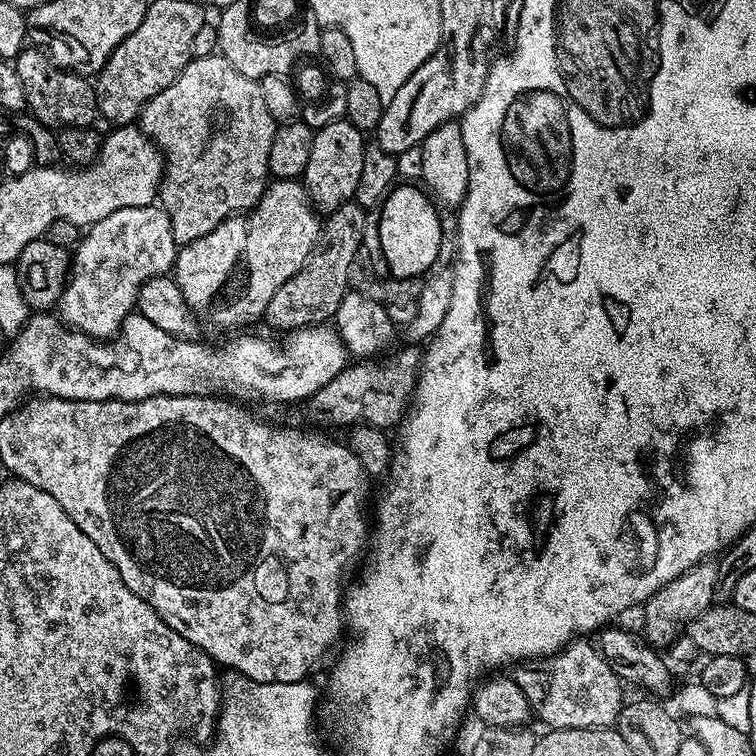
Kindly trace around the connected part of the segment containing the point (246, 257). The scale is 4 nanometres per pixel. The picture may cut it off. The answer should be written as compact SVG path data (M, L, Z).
M279 179L273 186L241 217L234 214L217 223L236 236L232 248L236 248L236 264L244 268L244 272L232 272L232 276L224 280L224 305L235 321L259 319L276 290L297 273L320 238L312 232L312 218L297 209L303 206L304 200L306 204L303 185L297 179Z

